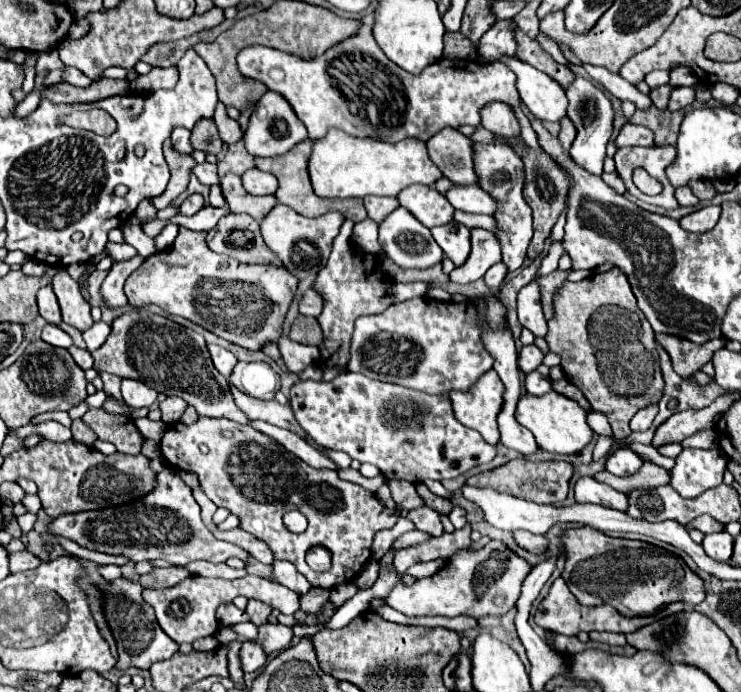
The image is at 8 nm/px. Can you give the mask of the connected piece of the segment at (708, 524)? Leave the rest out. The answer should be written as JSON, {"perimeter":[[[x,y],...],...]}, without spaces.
{"perimeter":[[[699,515],[697,519],[691,521],[691,527],[697,527],[699,531],[703,531],[705,535],[707,533],[717,533],[721,529],[725,529],[723,523],[717,523],[717,519],[713,519],[711,515]]]}

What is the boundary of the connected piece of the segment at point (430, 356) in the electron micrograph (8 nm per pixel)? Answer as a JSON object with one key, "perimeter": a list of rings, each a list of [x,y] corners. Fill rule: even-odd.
{"perimeter":[[[417,297],[405,303],[387,307],[383,313],[359,317],[355,321],[351,359],[347,367],[349,371],[363,373],[371,379],[405,385],[409,389],[417,389],[433,395],[447,395],[451,391],[469,391],[469,387],[473,387],[473,383],[493,367],[493,357],[485,351],[481,343],[481,337],[479,337],[481,331],[475,315],[477,311],[473,307],[473,301],[443,303],[435,299]]]}

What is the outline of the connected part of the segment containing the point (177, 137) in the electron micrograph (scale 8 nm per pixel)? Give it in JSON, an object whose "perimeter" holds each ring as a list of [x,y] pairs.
{"perimeter":[[[177,127],[173,133],[171,133],[171,143],[173,143],[173,149],[181,155],[191,155],[193,153],[193,145],[189,141],[191,137],[191,131],[185,129],[185,127]]]}

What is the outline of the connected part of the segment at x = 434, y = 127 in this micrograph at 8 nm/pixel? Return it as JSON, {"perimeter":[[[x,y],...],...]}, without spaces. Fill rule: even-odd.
{"perimeter":[[[365,15],[361,21],[363,27],[359,37],[343,41],[311,61],[303,61],[271,47],[245,47],[237,55],[239,71],[251,79],[263,81],[267,89],[279,91],[291,103],[297,117],[305,123],[309,139],[313,141],[325,137],[329,129],[341,129],[353,137],[373,137],[387,143],[397,143],[407,137],[429,141],[445,127],[477,127],[479,107],[489,101],[505,101],[517,107],[521,137],[526,145],[542,150],[529,119],[519,107],[515,89],[517,75],[503,63],[481,65],[475,61],[457,63],[441,59],[415,77],[389,61],[381,47],[377,47],[369,27],[369,15]],[[337,79],[351,79],[351,85],[343,85]]]}

